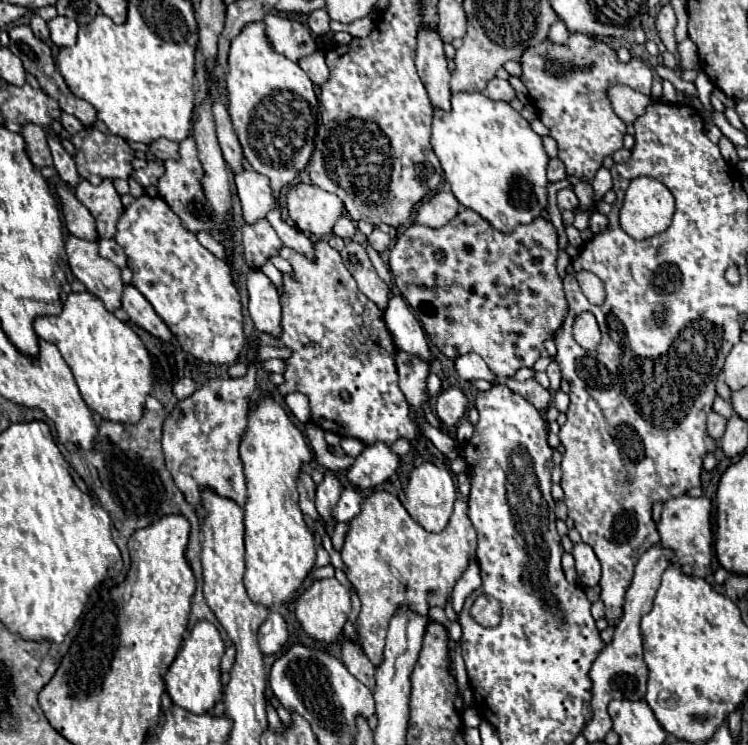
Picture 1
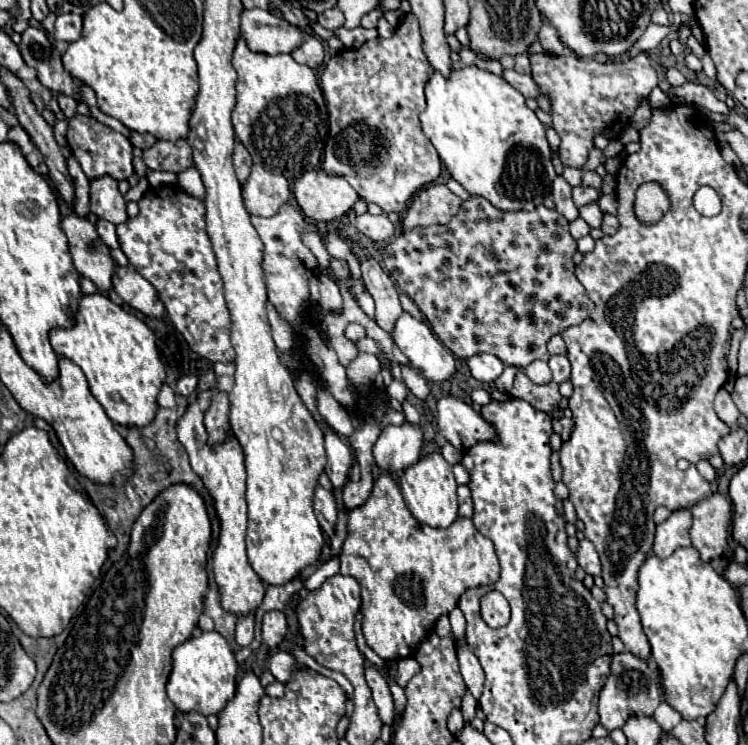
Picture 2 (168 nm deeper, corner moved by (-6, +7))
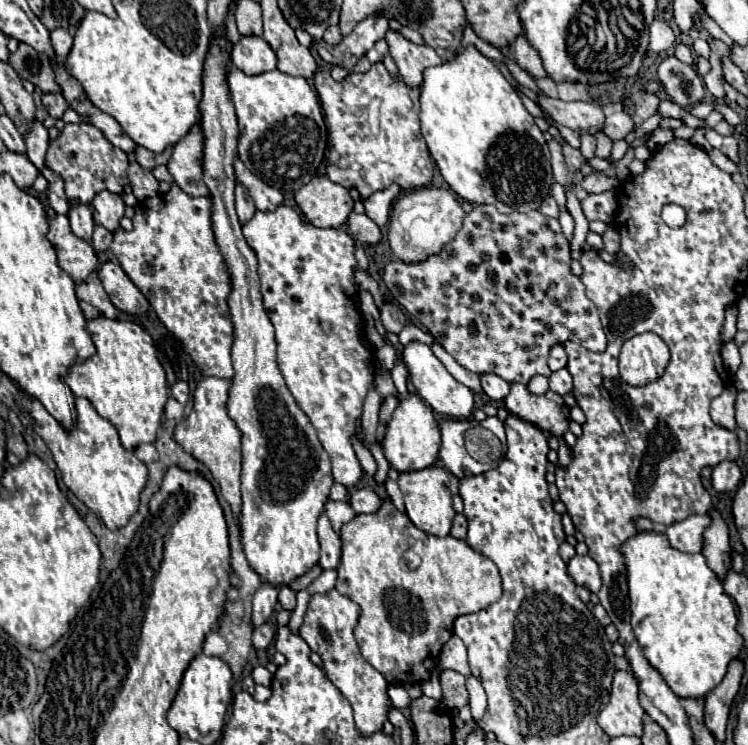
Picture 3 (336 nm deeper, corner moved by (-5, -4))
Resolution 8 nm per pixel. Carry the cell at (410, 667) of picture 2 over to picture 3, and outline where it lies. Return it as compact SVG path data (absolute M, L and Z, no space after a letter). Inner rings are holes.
M392 683L392 685L388 687L388 695L390 695L392 705L394 705L396 709L404 709L404 707L410 705L410 697L408 697L406 689L404 689L400 683Z

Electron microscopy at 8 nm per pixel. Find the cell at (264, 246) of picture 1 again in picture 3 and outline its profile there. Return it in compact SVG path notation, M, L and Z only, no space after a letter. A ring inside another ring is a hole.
M280 205L276 211L268 213L256 211L254 217L244 223L242 233L258 257L258 273L262 283L260 291L264 297L266 313L276 329L280 373L284 375L298 407L310 417L314 429L318 431L320 443L332 461L334 481L344 487L352 487L362 477L362 467L350 445L350 435L356 433L364 397L372 379L372 353L366 343L360 343L362 313L356 301L358 291L352 283L352 269L356 267L354 239L342 229L318 229L306 223L300 211L286 205Z

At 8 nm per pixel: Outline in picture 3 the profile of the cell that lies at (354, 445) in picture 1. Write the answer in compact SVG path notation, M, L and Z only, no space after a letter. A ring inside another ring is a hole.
M356 491L350 495L350 507L356 511L356 513L374 513L378 507L380 507L380 499L374 491Z

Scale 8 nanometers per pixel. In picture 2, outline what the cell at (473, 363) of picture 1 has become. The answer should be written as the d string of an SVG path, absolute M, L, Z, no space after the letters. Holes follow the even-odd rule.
M477 354L469 358L467 364L471 368L473 378L479 382L495 382L505 368L505 364L497 356L491 356L491 354Z

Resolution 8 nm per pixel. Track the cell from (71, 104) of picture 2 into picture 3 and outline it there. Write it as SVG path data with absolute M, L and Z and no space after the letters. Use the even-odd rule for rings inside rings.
M60 93L42 95L42 105L48 109L48 113L50 113L54 119L62 119L64 111L68 109L68 103L66 103L66 99L64 99Z

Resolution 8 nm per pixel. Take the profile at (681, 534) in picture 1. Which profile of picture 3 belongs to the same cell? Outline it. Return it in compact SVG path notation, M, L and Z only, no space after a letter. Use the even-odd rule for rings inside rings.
M712 507L710 509L712 523L704 531L704 547L702 555L706 557L708 567L716 573L716 577L722 581L726 573L732 569L732 559L730 559L730 543L728 543L728 525L722 519L722 513Z

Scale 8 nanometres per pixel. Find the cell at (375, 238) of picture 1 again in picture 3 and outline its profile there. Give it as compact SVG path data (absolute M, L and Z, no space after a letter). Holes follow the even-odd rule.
M352 213L348 217L348 233L358 239L364 245L376 245L382 239L380 227L368 217L368 215L356 215Z

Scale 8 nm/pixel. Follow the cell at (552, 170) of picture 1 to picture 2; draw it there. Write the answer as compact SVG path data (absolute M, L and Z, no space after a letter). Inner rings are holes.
M557 176L555 182L553 182L553 202L555 202L555 208L569 220L577 220L579 218L579 210L577 206L573 204L573 198L571 198L571 186L563 180L563 176Z

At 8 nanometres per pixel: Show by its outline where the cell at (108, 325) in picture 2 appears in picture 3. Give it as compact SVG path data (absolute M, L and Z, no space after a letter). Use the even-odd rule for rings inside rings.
M98 315L88 321L96 355L68 369L64 381L74 395L86 397L98 415L108 419L120 435L124 449L132 451L140 443L154 443L164 403L168 399L166 375L156 359L156 347L152 337L132 321L108 319Z

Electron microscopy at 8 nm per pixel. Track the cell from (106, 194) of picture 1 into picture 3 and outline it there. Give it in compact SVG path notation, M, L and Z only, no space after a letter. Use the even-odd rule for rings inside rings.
M100 191L90 205L92 205L96 225L108 231L116 231L120 227L120 219L124 217L124 203L120 195L110 191Z

